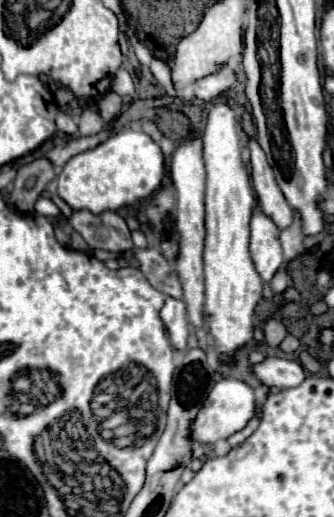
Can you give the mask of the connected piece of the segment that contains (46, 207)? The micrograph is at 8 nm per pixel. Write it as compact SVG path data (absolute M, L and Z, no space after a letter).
M38 198L38 202L36 202L36 212L40 214L40 216L46 216L46 218L56 218L56 216L60 216L60 210L58 210L58 206L52 202L52 200L48 200L48 198Z

